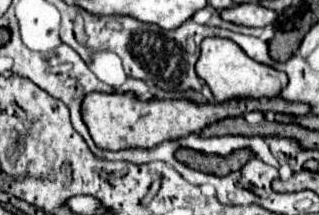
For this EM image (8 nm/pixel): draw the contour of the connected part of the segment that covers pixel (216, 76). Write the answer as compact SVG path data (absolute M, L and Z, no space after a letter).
M218 36L202 40L196 72L210 86L216 102L230 100L230 96L278 96L288 84L284 72L252 60L236 42Z

